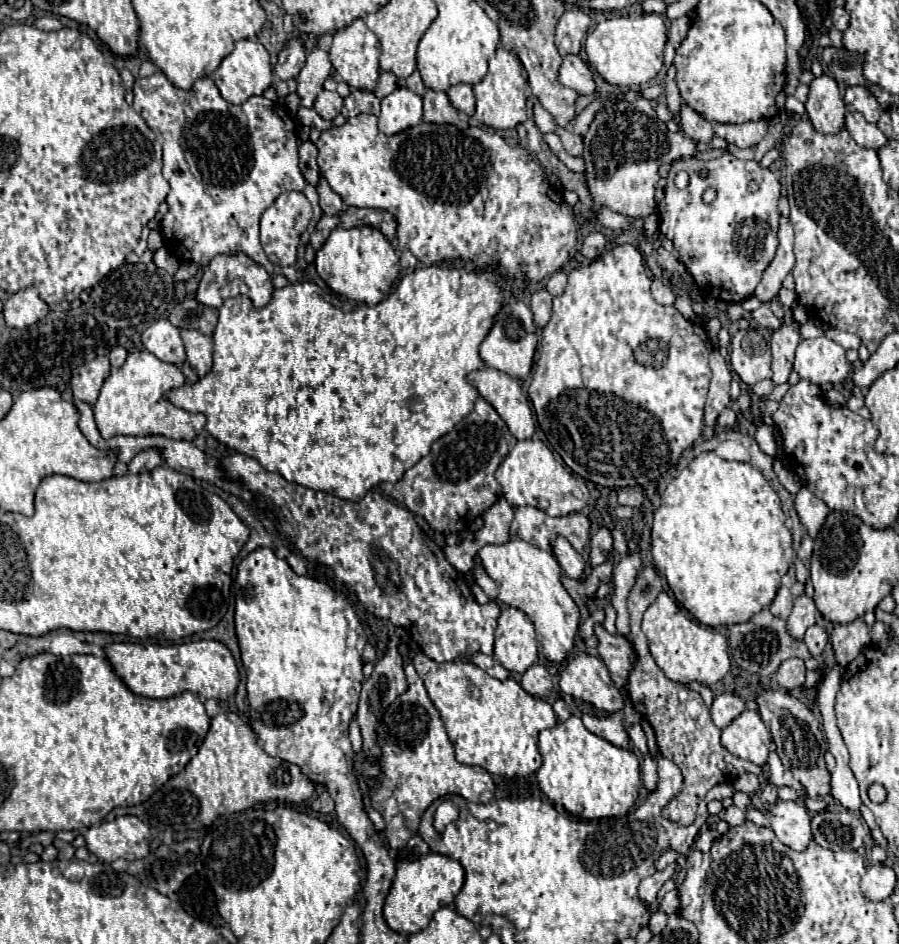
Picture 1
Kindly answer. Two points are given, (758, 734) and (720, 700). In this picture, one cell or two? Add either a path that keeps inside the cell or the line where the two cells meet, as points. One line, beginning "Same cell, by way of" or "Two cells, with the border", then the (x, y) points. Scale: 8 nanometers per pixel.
Two cells, with the border (722, 730), (725, 727), (727, 727), (727, 725), (729, 725), (729, 723), (731, 723), (731, 721), (735, 719), (735, 717), (738, 717), (748, 706)

